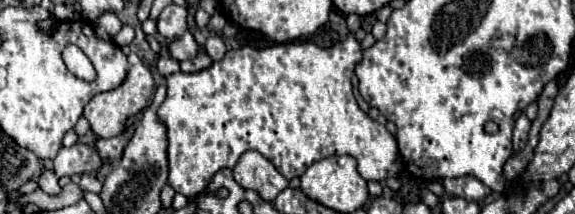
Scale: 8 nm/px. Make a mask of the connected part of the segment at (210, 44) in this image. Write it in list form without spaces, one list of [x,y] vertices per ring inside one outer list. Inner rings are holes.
[[[209,35],[207,43],[205,43],[205,53],[213,59],[213,61],[221,61],[223,55],[225,55],[225,43],[219,35]]]

